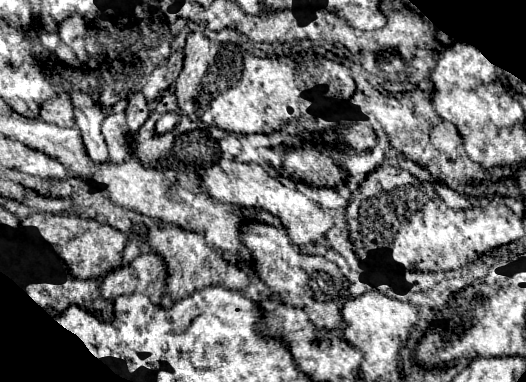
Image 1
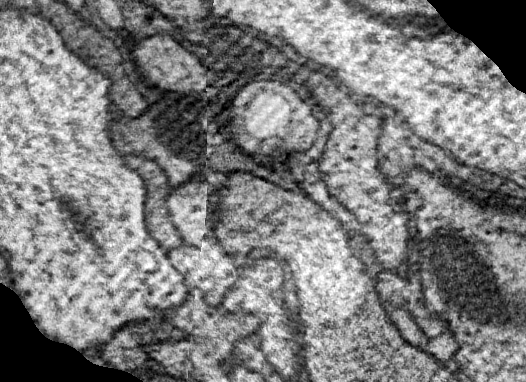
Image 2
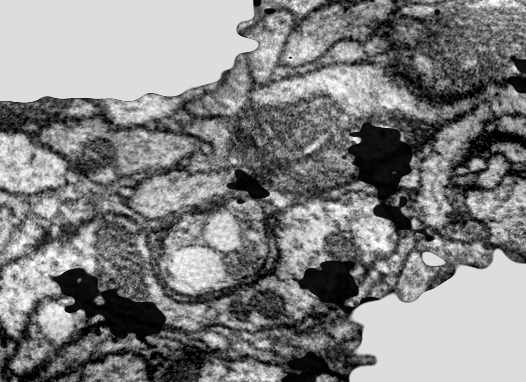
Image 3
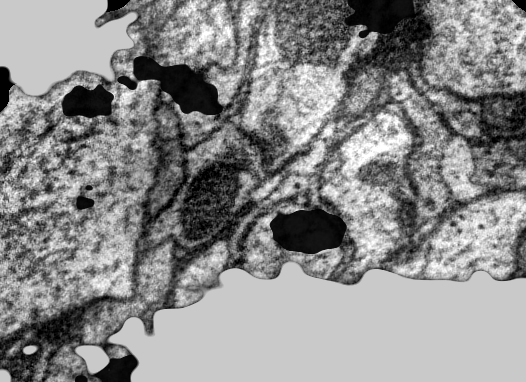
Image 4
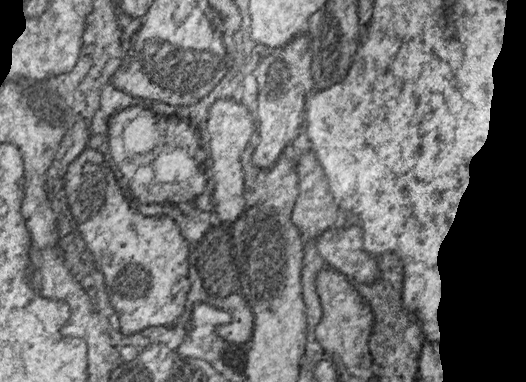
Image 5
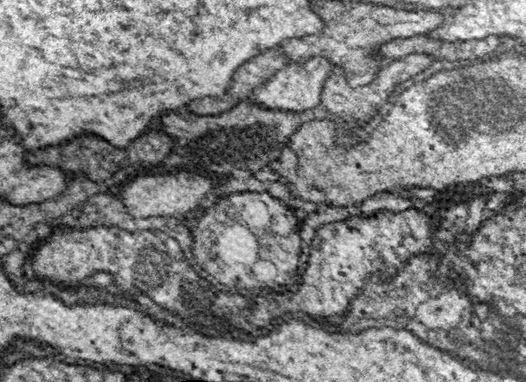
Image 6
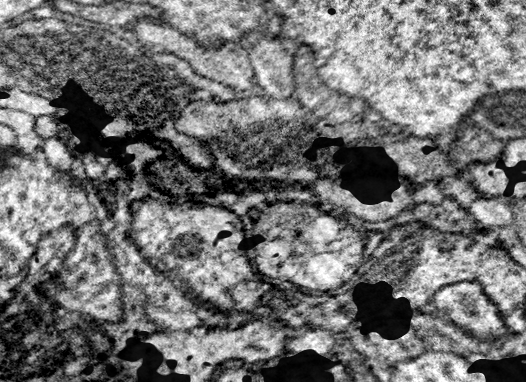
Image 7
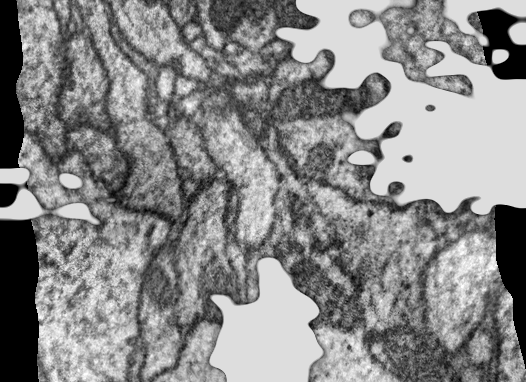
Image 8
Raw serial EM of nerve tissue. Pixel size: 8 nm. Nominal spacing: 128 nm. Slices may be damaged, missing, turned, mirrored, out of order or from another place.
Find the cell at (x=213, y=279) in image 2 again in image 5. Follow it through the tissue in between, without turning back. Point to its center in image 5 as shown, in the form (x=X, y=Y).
(x=341, y=248)

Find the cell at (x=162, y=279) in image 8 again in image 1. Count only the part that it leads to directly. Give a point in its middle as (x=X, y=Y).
(x=330, y=358)

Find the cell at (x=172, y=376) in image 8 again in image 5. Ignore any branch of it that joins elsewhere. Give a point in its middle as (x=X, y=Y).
(x=280, y=9)

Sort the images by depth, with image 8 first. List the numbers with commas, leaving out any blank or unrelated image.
8, 1, 5, 3, 7, 4, 6, 2

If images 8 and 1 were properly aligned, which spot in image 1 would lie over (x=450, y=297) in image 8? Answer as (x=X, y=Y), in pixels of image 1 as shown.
(x=466, y=110)

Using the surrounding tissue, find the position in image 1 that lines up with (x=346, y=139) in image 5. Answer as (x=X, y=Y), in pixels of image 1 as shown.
(x=246, y=331)

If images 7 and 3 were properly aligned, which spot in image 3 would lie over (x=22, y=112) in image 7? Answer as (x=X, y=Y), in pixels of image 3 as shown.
(x=515, y=124)

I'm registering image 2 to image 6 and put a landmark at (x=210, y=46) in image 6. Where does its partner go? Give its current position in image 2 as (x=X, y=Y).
(x=117, y=224)

